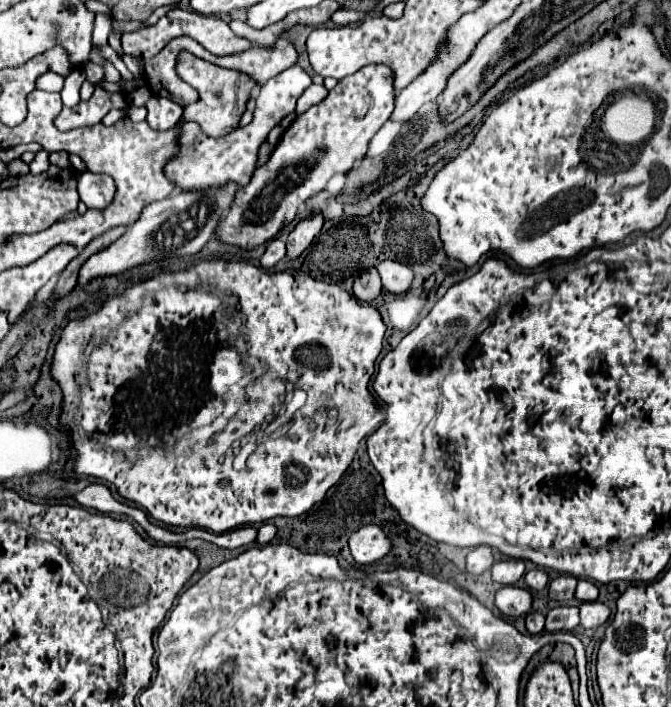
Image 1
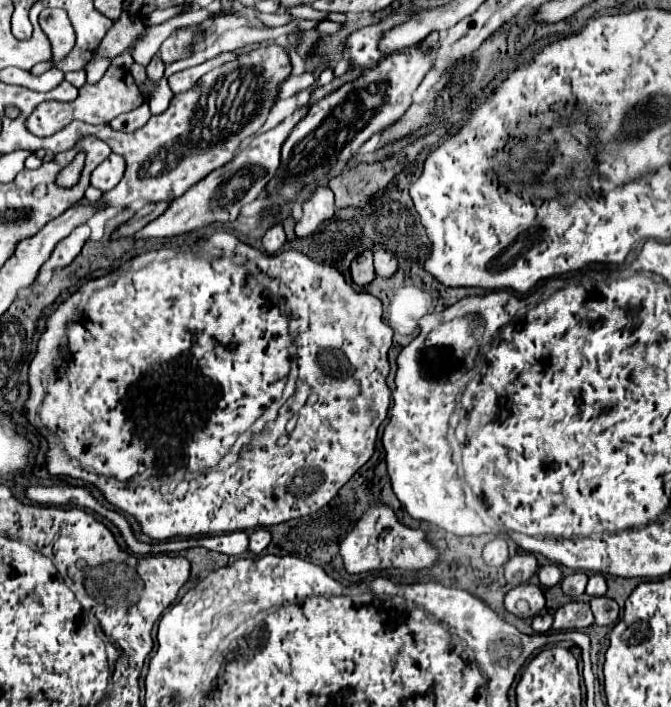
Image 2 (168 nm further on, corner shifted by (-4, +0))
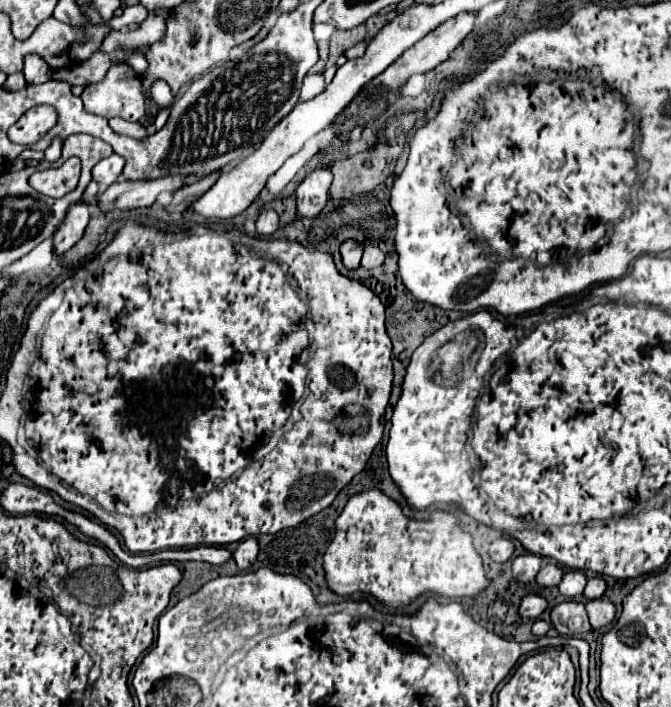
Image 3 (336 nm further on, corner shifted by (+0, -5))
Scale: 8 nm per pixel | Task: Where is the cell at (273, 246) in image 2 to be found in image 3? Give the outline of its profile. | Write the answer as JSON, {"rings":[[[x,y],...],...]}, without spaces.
{"rings":[[[265,207],[265,209],[261,211],[261,215],[259,215],[259,219],[257,219],[255,225],[257,225],[257,233],[259,233],[261,237],[269,237],[269,235],[273,235],[273,233],[279,229],[277,213],[275,213],[273,209]]]}

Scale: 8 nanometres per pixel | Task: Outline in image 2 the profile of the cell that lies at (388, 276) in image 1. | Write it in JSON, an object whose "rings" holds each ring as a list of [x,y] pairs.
{"rings":[[[377,250],[377,252],[373,252],[373,258],[375,258],[375,274],[377,276],[389,278],[397,272],[397,260],[393,254],[389,254],[385,250]]]}

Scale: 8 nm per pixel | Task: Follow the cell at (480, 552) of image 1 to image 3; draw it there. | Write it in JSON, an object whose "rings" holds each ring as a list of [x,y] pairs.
{"rings":[[[501,537],[501,539],[495,539],[491,545],[489,545],[489,557],[497,563],[505,563],[507,559],[511,559],[515,547],[511,543],[511,539],[507,537]]]}

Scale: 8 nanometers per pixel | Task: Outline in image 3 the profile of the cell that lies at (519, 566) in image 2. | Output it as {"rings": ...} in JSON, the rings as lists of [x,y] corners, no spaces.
{"rings":[[[525,553],[525,555],[519,555],[513,559],[513,577],[517,581],[523,581],[523,583],[533,581],[539,569],[541,569],[541,557],[539,555]]]}

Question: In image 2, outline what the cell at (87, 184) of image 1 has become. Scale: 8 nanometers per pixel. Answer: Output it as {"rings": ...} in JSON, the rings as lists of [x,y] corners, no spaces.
{"rings":[[[111,154],[107,160],[103,160],[91,174],[91,186],[99,188],[101,192],[107,192],[119,184],[125,172],[125,160],[119,154]]]}

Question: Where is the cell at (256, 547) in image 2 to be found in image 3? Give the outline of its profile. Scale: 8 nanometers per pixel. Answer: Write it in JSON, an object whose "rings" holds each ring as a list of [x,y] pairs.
{"rings":[[[249,537],[249,539],[241,541],[241,545],[233,553],[239,569],[243,569],[243,571],[247,571],[255,563],[257,555],[259,555],[259,541],[255,537]]]}

